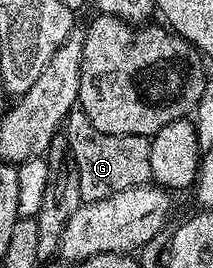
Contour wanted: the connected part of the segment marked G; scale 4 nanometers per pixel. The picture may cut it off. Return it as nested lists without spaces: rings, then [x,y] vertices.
[[[74,108],[62,127],[68,139],[68,152],[78,176],[80,197],[84,202],[106,200],[114,192],[126,192],[126,188],[146,186],[153,181],[150,168],[150,141],[143,134],[111,134],[98,132],[84,111]]]

